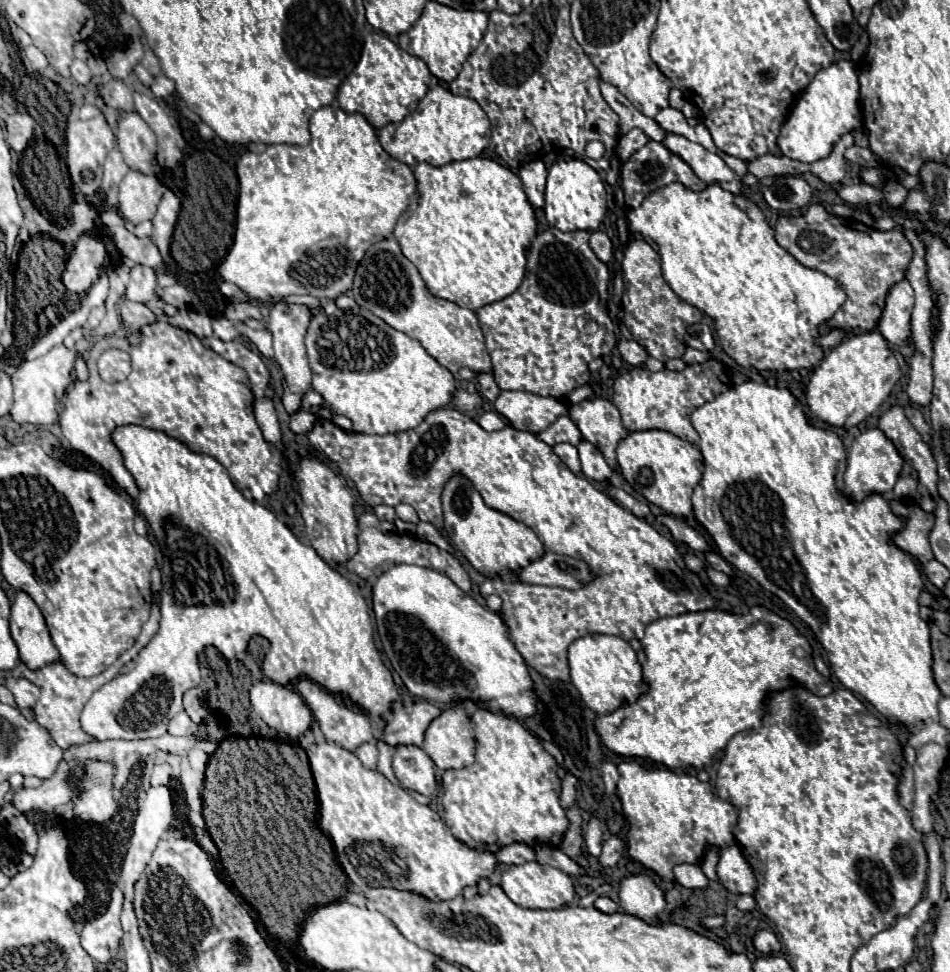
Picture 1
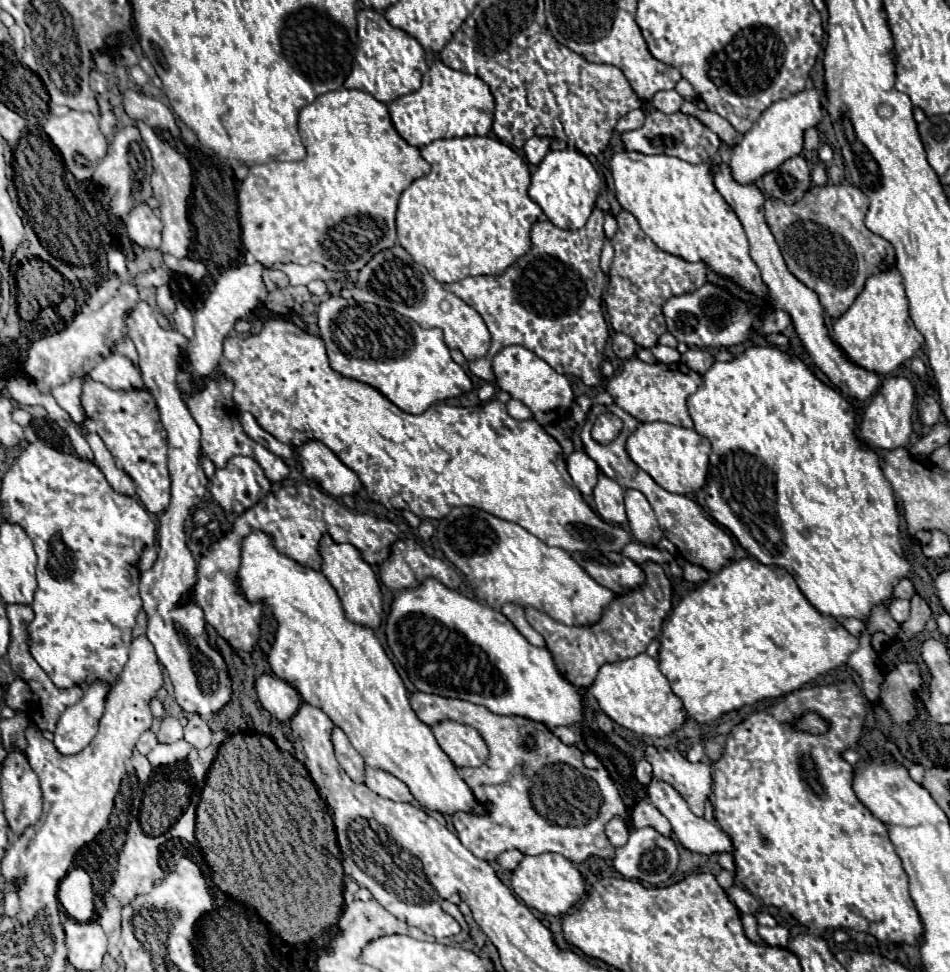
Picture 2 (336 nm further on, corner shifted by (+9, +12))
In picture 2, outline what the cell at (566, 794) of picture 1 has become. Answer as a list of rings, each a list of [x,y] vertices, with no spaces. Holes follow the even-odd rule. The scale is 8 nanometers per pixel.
[[[557,726],[557,728],[553,728],[551,732],[553,732],[563,744],[567,744],[567,746],[575,746],[577,736],[575,736],[575,732],[573,732],[571,728],[567,728],[567,726]]]

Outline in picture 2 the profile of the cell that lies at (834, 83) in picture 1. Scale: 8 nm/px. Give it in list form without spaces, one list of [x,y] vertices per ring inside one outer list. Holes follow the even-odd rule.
[[[815,88],[797,92],[785,100],[773,102],[763,114],[761,118],[751,126],[751,130],[743,136],[743,140],[731,150],[731,170],[733,170],[733,178],[739,184],[751,184],[757,178],[761,178],[763,174],[779,168],[785,160],[799,156],[803,152],[803,134],[807,128],[815,128],[821,118],[821,96]]]

